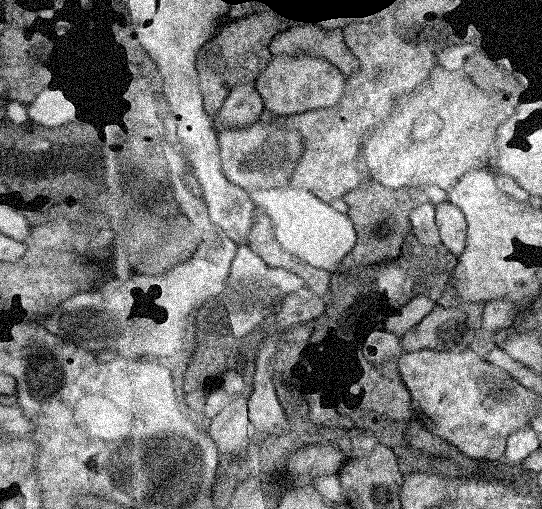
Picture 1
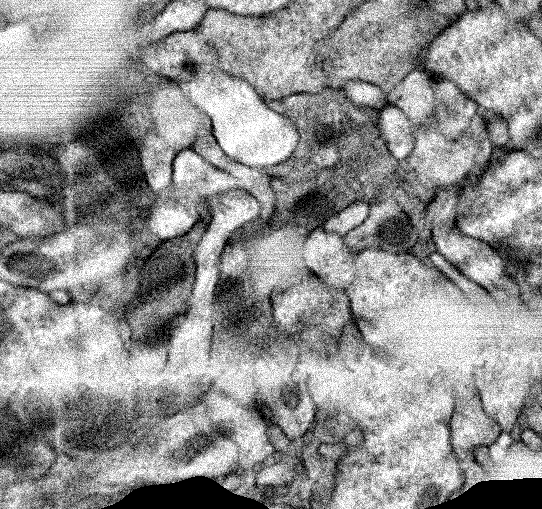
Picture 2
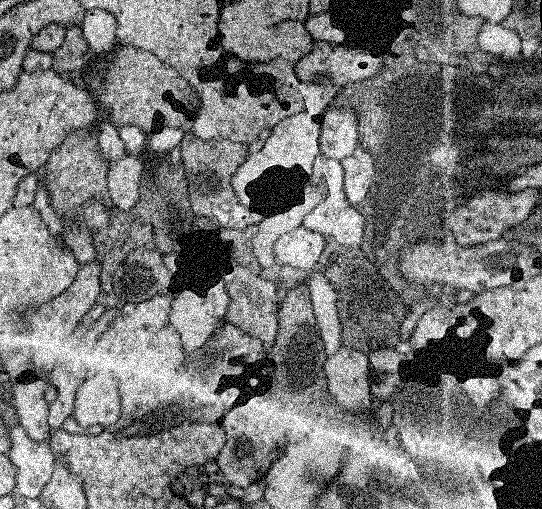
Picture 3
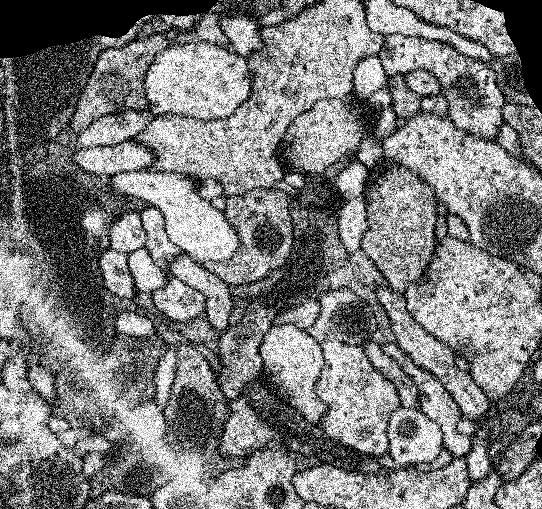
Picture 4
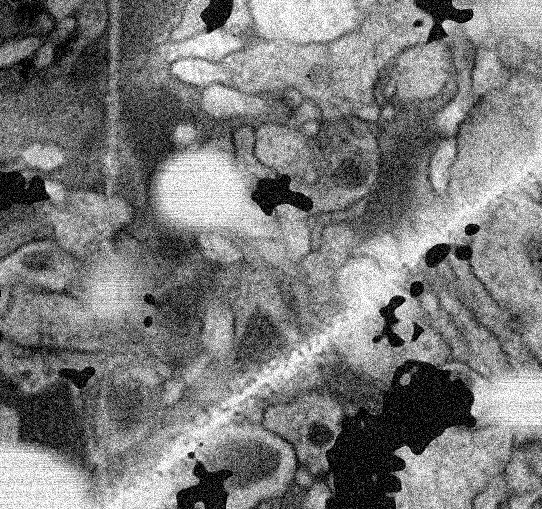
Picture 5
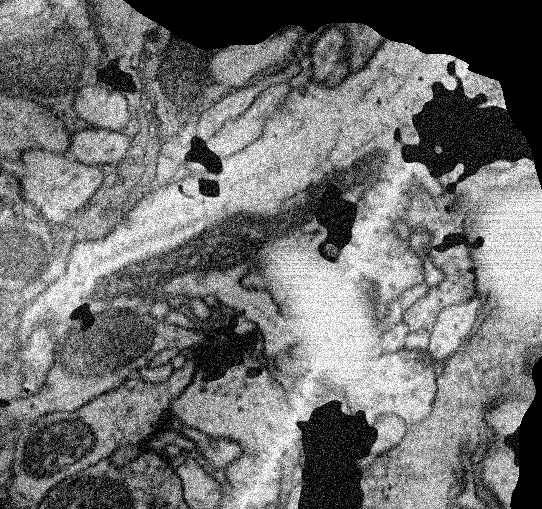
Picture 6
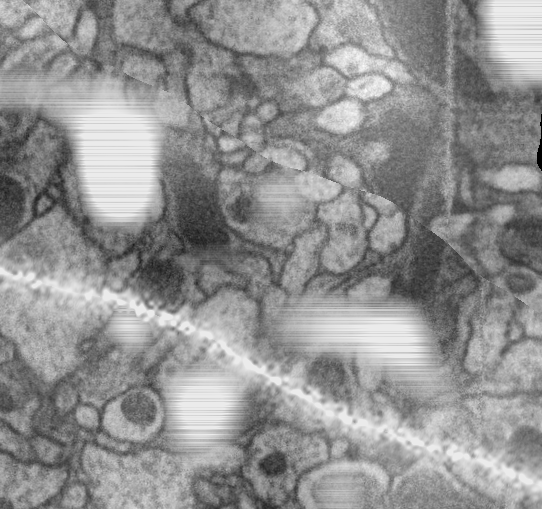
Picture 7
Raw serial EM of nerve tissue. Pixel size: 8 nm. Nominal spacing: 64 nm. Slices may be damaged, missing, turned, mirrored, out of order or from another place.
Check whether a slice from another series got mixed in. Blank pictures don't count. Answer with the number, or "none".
6

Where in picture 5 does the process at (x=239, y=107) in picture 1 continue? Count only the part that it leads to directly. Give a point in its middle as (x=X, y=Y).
(x=212, y=45)

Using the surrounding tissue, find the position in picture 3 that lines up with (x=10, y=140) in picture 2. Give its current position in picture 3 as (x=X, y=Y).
(x=504, y=138)

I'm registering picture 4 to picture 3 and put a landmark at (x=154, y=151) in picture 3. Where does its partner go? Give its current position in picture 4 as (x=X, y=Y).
(x=323, y=197)

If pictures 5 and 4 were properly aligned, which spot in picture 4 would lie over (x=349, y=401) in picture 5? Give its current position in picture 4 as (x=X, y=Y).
(x=300, y=457)

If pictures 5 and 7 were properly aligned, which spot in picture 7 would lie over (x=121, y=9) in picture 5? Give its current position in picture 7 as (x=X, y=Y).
(x=443, y=28)

